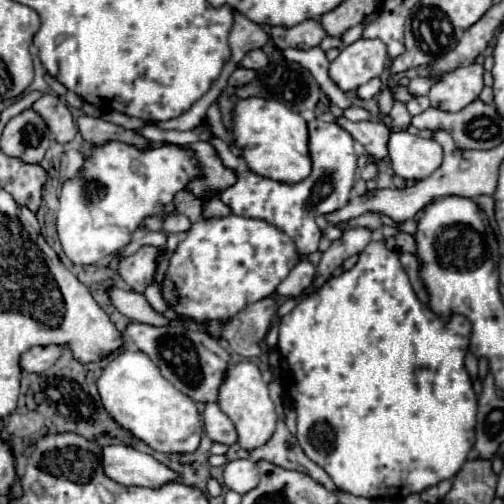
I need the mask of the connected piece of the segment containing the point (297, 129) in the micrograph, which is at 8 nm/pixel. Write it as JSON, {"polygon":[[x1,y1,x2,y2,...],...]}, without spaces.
{"polygon":[[249,98,239,100,233,110,233,130,235,146,241,150,241,158,251,172,271,178,277,182,299,182,311,172,311,158,307,148,307,122,291,112,285,104,277,100]]}

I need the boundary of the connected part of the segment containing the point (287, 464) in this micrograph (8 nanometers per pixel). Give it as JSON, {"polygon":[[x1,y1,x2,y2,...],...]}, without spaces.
{"polygon":[[283,420,277,422,277,430,269,438,269,442,265,442,263,446,259,446,259,448,255,448,255,450,249,452,249,460,253,460,253,462,267,460,267,462,277,464,277,466,281,466,285,470,305,472,313,480,317,480,319,484,323,484,329,492,337,492,337,486,331,482,331,478,325,474,325,470,319,468,315,462,311,462,305,456,305,452,299,448,295,436,287,430,287,426,285,426]]}

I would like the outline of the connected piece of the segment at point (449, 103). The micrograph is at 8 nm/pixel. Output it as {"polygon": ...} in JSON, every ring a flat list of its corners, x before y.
{"polygon":[[477,62,457,68,455,72,443,76,429,90,429,100,433,108,445,112,457,112,479,98,483,90,483,74,485,68]]}

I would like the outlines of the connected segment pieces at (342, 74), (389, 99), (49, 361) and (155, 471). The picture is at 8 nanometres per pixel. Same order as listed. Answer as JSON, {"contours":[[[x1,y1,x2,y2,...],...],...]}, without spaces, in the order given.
{"contours":[[[359,38,351,46,343,48,341,54,329,66,329,78,343,90,353,92,371,78,381,76,387,62,387,46,381,40]],[[383,88,379,94,379,114,389,114,393,106,393,96,389,92,389,88]],[[33,346,25,354,21,354,19,366,23,372,41,374,53,366,53,362,61,356,61,348,57,346]],[[129,446,103,448,103,468,109,478,123,486,161,488,163,484,179,480,179,474,175,470,161,464,153,456]]]}

